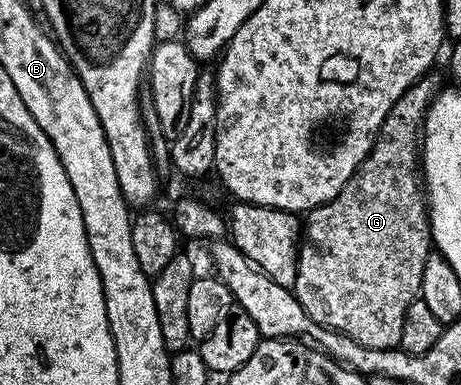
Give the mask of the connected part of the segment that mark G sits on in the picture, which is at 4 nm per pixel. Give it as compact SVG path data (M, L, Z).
M430 72L417 79L417 83L387 112L381 125L379 140L373 143L371 152L359 164L359 168L347 180L345 187L329 202L308 211L303 222L303 237L297 256L297 279L291 288L299 304L311 316L311 320L330 331L338 330L351 342L367 348L391 350L401 345L403 316L407 308L418 298L423 280L423 264L431 252L429 233L429 207L423 193L423 182L416 173L409 174L409 162L405 159L405 146L401 141L420 139L425 125L425 114L443 83L437 72Z

